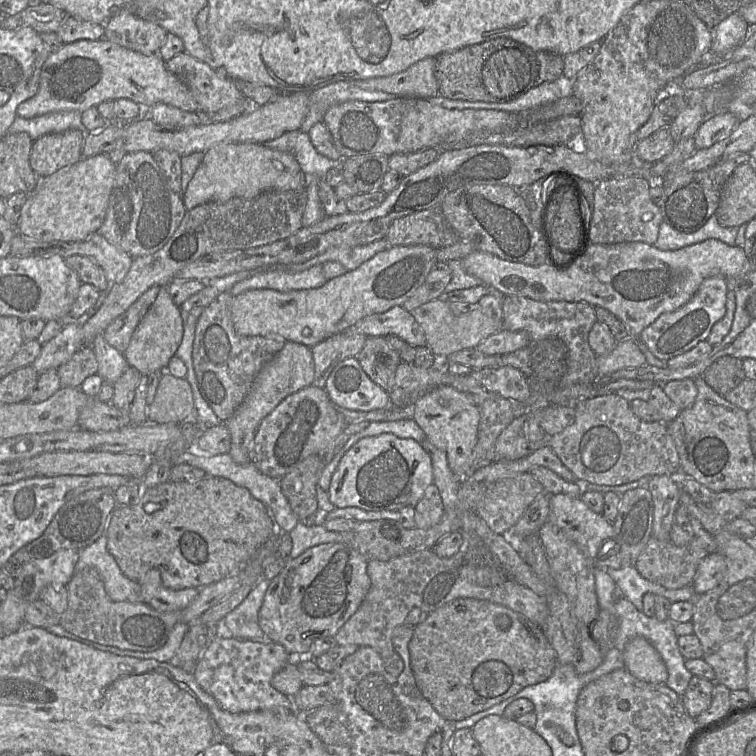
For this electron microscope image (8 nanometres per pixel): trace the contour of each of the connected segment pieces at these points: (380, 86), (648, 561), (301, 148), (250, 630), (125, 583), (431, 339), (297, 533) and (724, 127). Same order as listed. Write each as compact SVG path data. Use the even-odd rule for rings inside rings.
M429 57L390 76L349 82L363 90L383 91L396 97L430 98L439 94L435 65L435 57Z
M651 536L634 566L640 575L647 580L668 589L678 589L692 585L698 565L707 555L707 544L701 537L693 536L687 545L677 546L672 541L663 542Z
M300 129L287 132L263 145L292 154L307 177L324 179L331 168L340 167L341 161L329 159L318 153L309 134Z
M262 577L246 598L222 619L231 637L261 643L272 642L258 624L258 613L270 580Z
M105 534L79 551L75 571L86 567L93 567L98 571L105 590L113 601L143 603L139 583L132 581L122 573L115 558L107 550Z
M444 298L424 303L411 311L411 314L424 331L426 346L438 359L446 359L450 354L461 350L474 349L502 328L502 322L486 316L478 305L463 314L456 315Z
M299 521L287 534L292 541L292 549L287 559L294 559L319 544L343 542L343 533L329 531L324 525L307 526L303 521Z
M723 110L706 117L695 133L696 149L705 149L728 137L740 121L729 111Z

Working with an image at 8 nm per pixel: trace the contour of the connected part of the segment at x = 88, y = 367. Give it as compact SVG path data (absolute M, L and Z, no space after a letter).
M83 345L64 364L57 368L62 387L80 388L83 381L97 373L98 362L91 345Z

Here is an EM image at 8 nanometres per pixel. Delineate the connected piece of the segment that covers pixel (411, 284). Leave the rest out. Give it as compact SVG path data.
M427 245L389 246L362 263L358 268L327 280L319 287L291 292L270 289L245 291L233 299L232 322L241 336L281 337L285 341L301 343L311 348L329 337L341 333L365 316L383 313L402 304L424 283L437 262L437 249Z

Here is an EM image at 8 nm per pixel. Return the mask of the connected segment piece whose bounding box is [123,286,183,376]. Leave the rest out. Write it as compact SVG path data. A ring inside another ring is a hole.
M161 286L157 297L146 314L135 328L129 345L123 353L129 366L134 367L141 375L149 376L157 371L166 371L169 360L175 355L183 335L181 310L172 301L167 286Z

